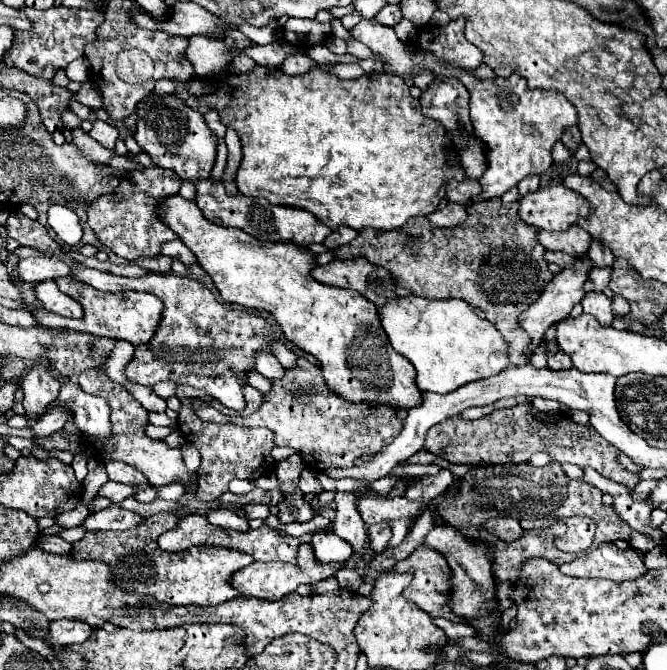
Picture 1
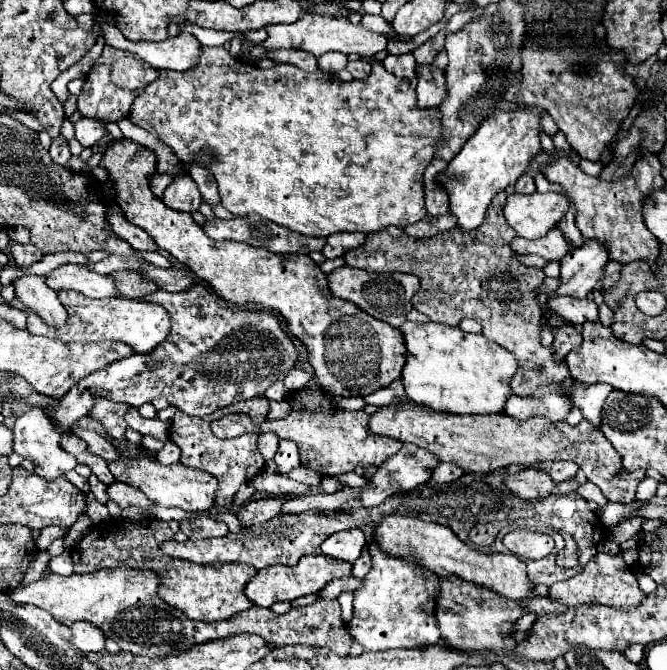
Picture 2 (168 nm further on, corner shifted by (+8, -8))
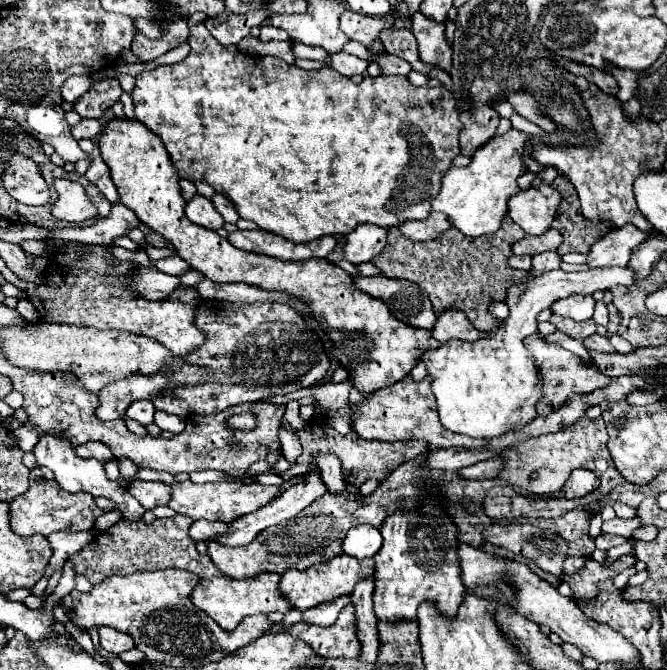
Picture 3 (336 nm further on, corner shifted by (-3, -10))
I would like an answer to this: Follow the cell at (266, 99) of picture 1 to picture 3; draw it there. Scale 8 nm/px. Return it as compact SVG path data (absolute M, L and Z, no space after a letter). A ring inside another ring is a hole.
M196 24L190 28L190 54L170 66L158 66L154 70L142 72L138 76L136 88L132 90L134 100L134 112L140 122L144 122L154 134L158 134L170 154L170 160L174 168L178 170L180 178L192 180L192 182L208 182L218 192L226 194L240 218L256 222L262 230L274 232L282 238L288 238L292 242L310 242L320 236L338 236L338 234L350 234L358 224L376 224L382 228L398 226L406 220L424 220L428 216L428 206L432 198L440 192L442 176L450 170L454 156L460 154L458 146L458 134L462 130L462 122L458 118L456 100L452 98L452 110L450 110L450 92L442 88L430 88L430 86L414 86L406 76L376 76L376 78L364 78L360 84L354 84L350 78L336 74L336 70L300 70L298 66L290 66L280 58L274 56L250 56L240 52L236 46L222 46L218 44L206 30L204 24Z

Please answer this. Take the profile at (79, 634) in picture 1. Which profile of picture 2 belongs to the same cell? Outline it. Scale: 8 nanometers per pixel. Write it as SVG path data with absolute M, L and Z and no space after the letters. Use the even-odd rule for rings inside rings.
M75 622L71 626L71 632L73 632L73 636L71 636L69 642L77 650L81 650L83 654L87 654L87 652L101 652L105 648L103 632L97 626L89 624L89 622Z

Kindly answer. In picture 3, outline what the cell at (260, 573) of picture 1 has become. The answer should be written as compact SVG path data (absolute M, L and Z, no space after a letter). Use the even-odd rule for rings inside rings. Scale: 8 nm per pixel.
M342 554L338 558L332 558L330 562L322 562L318 566L310 566L308 570L288 570L282 574L280 580L280 590L282 594L298 608L298 610L308 610L314 606L320 606L324 602L334 602L340 596L352 594L356 582L370 578L374 574L374 560L358 560L348 554Z

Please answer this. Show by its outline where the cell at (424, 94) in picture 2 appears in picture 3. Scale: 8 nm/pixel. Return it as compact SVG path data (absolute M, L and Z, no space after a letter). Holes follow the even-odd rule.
M414 14L414 32L418 40L420 58L426 64L434 64L444 72L450 72L452 66L452 48L444 36L444 24L424 18L424 14Z

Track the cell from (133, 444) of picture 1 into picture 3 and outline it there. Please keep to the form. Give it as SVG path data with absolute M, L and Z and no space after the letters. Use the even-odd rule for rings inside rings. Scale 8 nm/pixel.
M176 482L172 484L172 500L170 508L178 514L186 514L192 520L220 520L220 522L232 522L240 516L246 516L268 502L272 502L276 496L280 496L282 486L262 486L262 484L244 484L244 482L212 482L212 484L192 484Z

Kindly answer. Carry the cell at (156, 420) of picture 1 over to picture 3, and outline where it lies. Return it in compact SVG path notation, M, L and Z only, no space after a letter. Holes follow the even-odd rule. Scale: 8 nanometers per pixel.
M136 400L134 406L130 406L130 410L126 412L126 416L148 426L154 422L154 406L150 400Z

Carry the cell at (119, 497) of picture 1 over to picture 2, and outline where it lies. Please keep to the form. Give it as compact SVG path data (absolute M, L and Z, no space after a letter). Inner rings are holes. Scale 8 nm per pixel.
M113 482L111 486L107 486L107 494L119 508L127 508L131 504L141 506L141 508L153 506L153 502L143 492L139 492L137 488L133 488L129 484L123 484L123 482Z

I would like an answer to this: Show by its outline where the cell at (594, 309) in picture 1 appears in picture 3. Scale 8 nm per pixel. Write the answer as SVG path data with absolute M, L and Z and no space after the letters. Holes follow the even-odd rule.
M572 294L568 298L562 298L562 300L556 300L552 304L552 312L558 314L558 316L566 316L566 318L572 318L572 320L588 320L592 318L594 314L594 298L592 296L580 296L580 294Z

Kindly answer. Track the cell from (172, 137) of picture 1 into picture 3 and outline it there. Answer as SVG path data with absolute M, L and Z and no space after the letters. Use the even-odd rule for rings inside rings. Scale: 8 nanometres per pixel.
M198 194L186 204L186 216L194 224L208 230L218 230L224 226L224 218L220 218L220 212L214 208L214 204Z

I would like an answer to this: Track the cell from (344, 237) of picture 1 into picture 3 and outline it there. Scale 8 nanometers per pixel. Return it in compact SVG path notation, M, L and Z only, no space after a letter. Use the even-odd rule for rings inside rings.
M360 224L352 234L346 236L344 258L352 264L370 262L386 246L388 230L372 224Z

